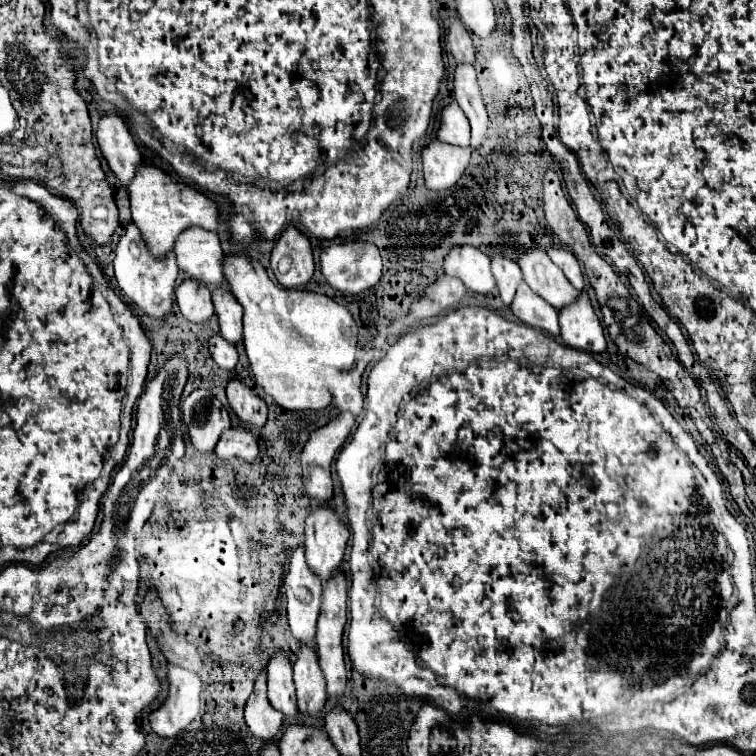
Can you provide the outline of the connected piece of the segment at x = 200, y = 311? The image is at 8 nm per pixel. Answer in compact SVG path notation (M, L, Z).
M185 279L177 289L177 305L185 319L201 323L213 315L211 289L203 287L203 283L195 283L195 279Z

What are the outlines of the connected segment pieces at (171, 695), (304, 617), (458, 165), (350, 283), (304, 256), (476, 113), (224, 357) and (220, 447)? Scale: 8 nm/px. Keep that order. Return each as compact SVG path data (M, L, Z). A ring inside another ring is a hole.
M167 663L169 691L165 701L149 713L151 729L161 737L175 737L199 713L201 679L197 673Z
M303 543L297 545L289 571L283 579L283 589L287 595L287 615L289 625L299 643L315 647L315 623L321 611L321 591L323 583L319 583L319 575L307 567L303 555Z
M433 139L421 149L423 159L423 175L425 183L433 191L451 189L459 177L463 175L465 167L469 165L471 149L469 147L455 147Z
M333 243L319 259L327 283L345 293L371 289L381 279L381 255L373 243Z
M295 227L285 229L273 245L271 269L275 271L275 277L283 287L305 285L315 271L309 237Z
M459 63L455 67L455 75L453 75L453 93L455 93L455 101L461 105L461 109L465 111L469 123L471 123L471 147L477 149L485 137L487 131L487 111L485 111L485 103L483 97L479 93L479 85L477 85L477 75L473 65L469 63Z
M213 335L209 339L209 351L213 361L217 361L217 365L221 369L231 371L237 365L237 349L231 343L225 343L225 339L221 335Z
M229 427L225 435L221 435L215 453L219 459L229 459L229 457L241 457L245 461L253 461L259 455L257 449L257 439L247 427Z

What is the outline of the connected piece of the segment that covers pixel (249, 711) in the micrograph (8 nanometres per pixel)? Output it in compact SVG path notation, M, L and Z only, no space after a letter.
M263 669L255 679L255 689L245 705L245 721L251 733L259 739L275 739L283 725L283 715L271 707L267 699L267 671Z

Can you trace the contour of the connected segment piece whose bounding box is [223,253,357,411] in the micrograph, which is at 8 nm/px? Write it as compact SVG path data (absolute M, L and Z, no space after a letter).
M243 253L225 255L223 275L245 311L243 343L257 385L267 389L285 409L317 411L329 407L331 393L323 387L325 377L353 369L357 355L357 325L347 307L321 293L279 289L273 285L263 265Z

